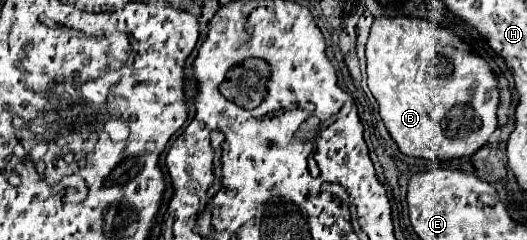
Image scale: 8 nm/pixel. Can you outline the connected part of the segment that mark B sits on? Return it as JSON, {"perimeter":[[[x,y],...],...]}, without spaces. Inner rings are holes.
{"perimeter":[[[377,18],[371,26],[367,42],[367,82],[379,104],[379,116],[407,156],[431,162],[473,156],[481,150],[497,128],[497,80],[489,64],[473,54],[471,46],[461,42],[451,30],[435,26],[427,20],[411,18]]]}

